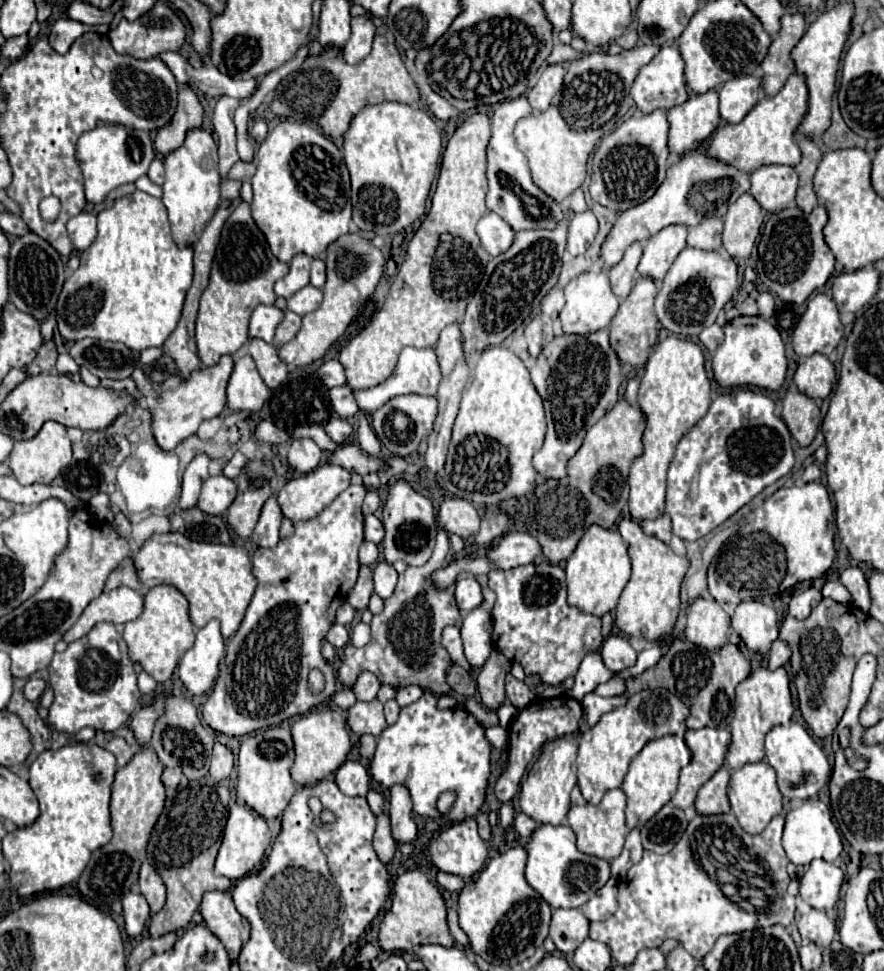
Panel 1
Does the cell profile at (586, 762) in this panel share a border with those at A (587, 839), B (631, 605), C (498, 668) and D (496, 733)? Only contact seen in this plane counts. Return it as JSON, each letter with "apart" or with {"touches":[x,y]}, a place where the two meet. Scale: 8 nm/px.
{"A":{"touches":[601,797]},"B":"apart","C":"apart","D":"apart"}

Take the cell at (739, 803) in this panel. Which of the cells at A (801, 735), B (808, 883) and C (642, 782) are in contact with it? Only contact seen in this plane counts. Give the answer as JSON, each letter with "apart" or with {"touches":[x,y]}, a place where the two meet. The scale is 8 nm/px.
{"A":{"touches":[775,774]},"B":"apart","C":"apart"}

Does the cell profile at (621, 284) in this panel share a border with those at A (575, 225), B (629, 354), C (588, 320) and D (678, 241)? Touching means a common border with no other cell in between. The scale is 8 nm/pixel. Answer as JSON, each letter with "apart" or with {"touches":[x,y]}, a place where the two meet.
{"A":"apart","B":{"touches":[631,289]},"C":{"touches":[613,291]},"D":{"touches":[639,260]}}

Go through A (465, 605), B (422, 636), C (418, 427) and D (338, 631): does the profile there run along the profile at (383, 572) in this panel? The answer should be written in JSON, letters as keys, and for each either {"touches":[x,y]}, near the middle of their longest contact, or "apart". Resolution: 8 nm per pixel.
{"A":"apart","B":{"touches":[391,595]},"C":"apart","D":"apart"}

